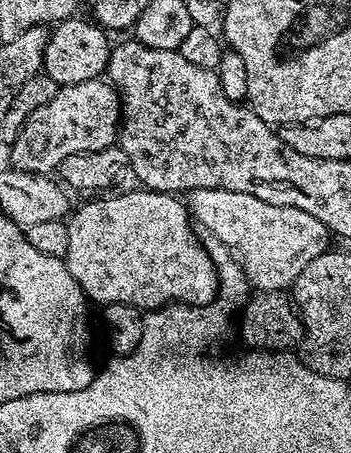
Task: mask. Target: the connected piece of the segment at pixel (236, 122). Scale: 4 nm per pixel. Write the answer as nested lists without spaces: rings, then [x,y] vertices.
[[[135,37],[129,39],[128,43],[116,42],[112,46],[105,75],[121,96],[117,145],[125,153],[130,174],[135,174],[146,190],[168,193],[186,193],[195,189],[195,185],[247,193],[247,189],[241,189],[243,185],[271,183],[281,160],[293,153],[293,149],[279,139],[272,124],[261,121],[250,106],[229,101],[214,71],[192,65],[188,59],[181,57],[179,50],[147,48]]]

